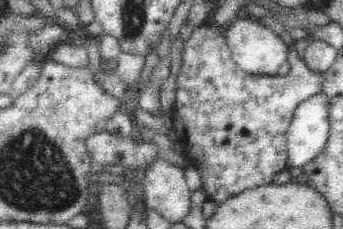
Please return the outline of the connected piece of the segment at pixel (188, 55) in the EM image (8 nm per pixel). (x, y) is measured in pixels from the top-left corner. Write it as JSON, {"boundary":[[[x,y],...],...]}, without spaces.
{"boundary":[[[206,23],[195,28],[190,39],[184,42],[176,99],[170,110],[174,138],[181,143],[190,162],[199,169],[201,188],[205,190],[208,200],[217,204],[243,190],[270,184],[276,174],[288,169],[286,133],[294,110],[300,102],[322,92],[322,84],[326,80],[325,72],[312,70],[296,55],[293,46],[287,56],[290,65],[287,76],[248,73],[234,62],[223,32],[221,28]]]}

